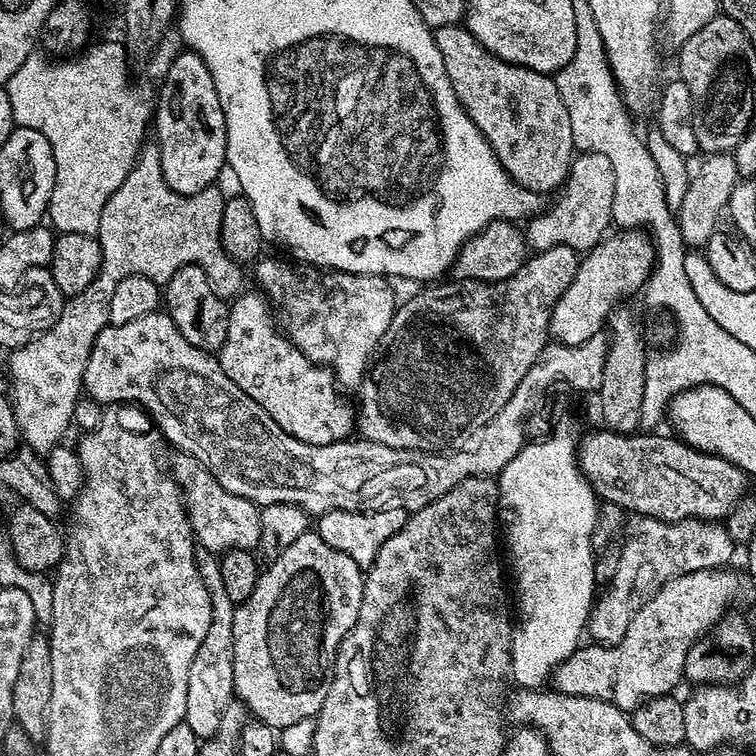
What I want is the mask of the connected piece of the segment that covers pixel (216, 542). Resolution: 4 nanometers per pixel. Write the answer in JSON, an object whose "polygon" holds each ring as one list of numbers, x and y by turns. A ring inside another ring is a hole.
{"polygon":[[179,450,173,453,170,475,184,494,197,545,213,554,223,554,232,548,255,549,260,543,260,508,257,504,238,494,230,494,198,458]]}

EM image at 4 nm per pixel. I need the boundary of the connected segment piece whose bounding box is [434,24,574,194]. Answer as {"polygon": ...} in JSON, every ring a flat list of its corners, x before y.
{"polygon":[[460,24,437,28,434,35,438,54,442,54,442,66,446,66,446,74,450,78,450,86,454,86,458,102,494,150,495,163,504,167,503,175,513,185,520,185,537,194,543,194,550,188,559,189,568,177,574,159,574,145,570,134,570,114,566,114,566,106,562,106,562,94,558,94,555,79,549,73,511,64,493,52,487,52,476,41,474,34,470,34,467,27]]}

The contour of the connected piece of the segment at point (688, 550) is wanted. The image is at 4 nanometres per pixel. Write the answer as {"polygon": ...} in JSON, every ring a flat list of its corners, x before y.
{"polygon":[[636,516,633,521,630,531,623,537,625,540,620,548,620,565,613,570,608,589,605,592,603,589,595,597,592,613,588,617,587,635,592,635,591,639,597,644,603,644,605,648,612,648,618,642,622,642,634,614,667,580,673,580,683,572,724,568,734,550,734,543,727,534,725,525,720,522,673,522,655,520,652,516]]}

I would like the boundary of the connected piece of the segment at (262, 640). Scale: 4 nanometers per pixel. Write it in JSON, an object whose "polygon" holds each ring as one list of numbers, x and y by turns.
{"polygon":[[314,530,306,531,302,534,302,538,290,542,290,546,286,546,286,550,282,550,271,563,269,568,265,567,261,571,250,598,246,598,246,602,236,605,236,613,234,614,234,686,236,687,235,695,247,705,255,719,260,720,266,726,279,730,286,726,294,726,294,722,313,719,320,712,322,702,326,702,326,694,330,690,330,682,332,681,332,667,336,664,340,643,346,638,346,634,352,629,354,622,358,622,358,610,362,610,365,573,358,566,358,562,354,562,354,558,342,554,342,550,334,550,334,546,326,546,326,542,322,542,322,538]]}

